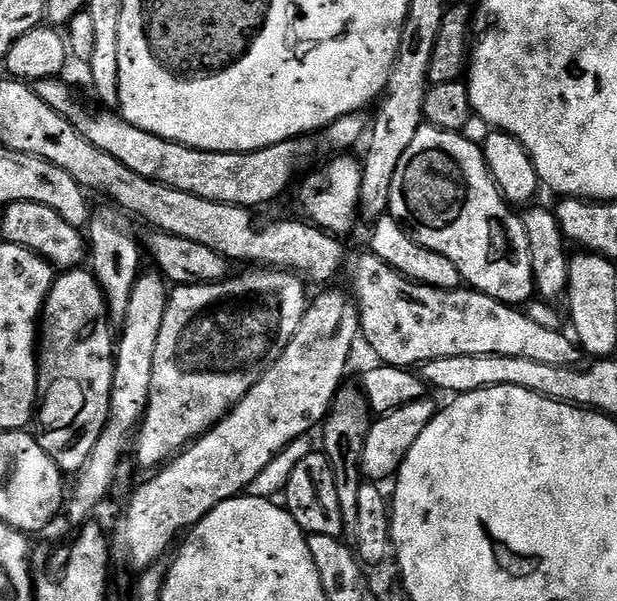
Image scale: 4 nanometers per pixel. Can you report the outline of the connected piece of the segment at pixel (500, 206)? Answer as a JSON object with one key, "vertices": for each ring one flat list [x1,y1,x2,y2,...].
{"vertices":[[428,124,411,140,399,168,395,168,395,180,391,180,391,200,388,213,406,230,420,246,451,260,459,268,462,283,481,294,491,296,496,302,520,307,529,297,534,297,535,283,531,268,531,252,527,244,527,232,520,217,512,214,510,203,501,195,491,172,485,163,485,152,466,135,451,130,440,130]]}

